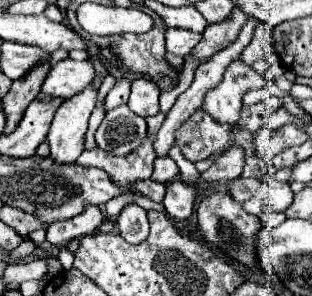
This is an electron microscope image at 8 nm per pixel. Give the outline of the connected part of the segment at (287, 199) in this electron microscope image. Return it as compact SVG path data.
M267 180L261 184L259 194L261 194L261 200L265 202L265 206L269 206L275 212L285 212L287 206L291 206L291 202L293 202L293 192L287 182Z

